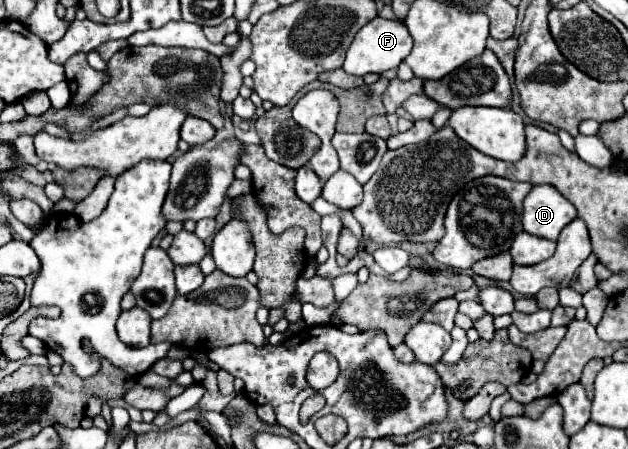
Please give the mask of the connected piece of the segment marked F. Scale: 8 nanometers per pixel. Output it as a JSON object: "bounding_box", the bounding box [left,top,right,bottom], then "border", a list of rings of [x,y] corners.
{"bounding_box":[343,16,413,76],"border":[[[377,16],[355,34],[355,38],[353,38],[353,42],[351,42],[349,50],[347,50],[343,70],[347,70],[353,76],[365,76],[369,72],[383,74],[385,70],[397,68],[401,64],[401,60],[411,52],[411,46],[413,46],[413,40],[411,40],[409,30],[407,30],[407,26],[403,22],[385,20],[385,18]]]}

